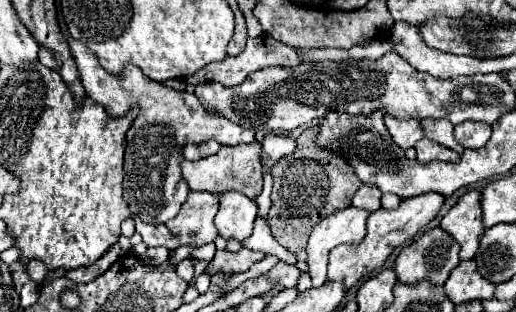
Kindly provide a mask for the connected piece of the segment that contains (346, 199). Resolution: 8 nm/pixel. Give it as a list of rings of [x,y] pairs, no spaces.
[[[319,123],[307,127],[297,137],[295,153],[279,159],[271,169],[275,183],[273,183],[273,193],[271,193],[273,205],[271,205],[267,223],[271,227],[273,237],[291,253],[295,253],[299,261],[307,261],[305,247],[307,247],[311,229],[333,211],[349,207],[357,187],[361,187],[361,179],[341,155],[325,147],[319,147],[315,143],[319,129],[321,129]]]

